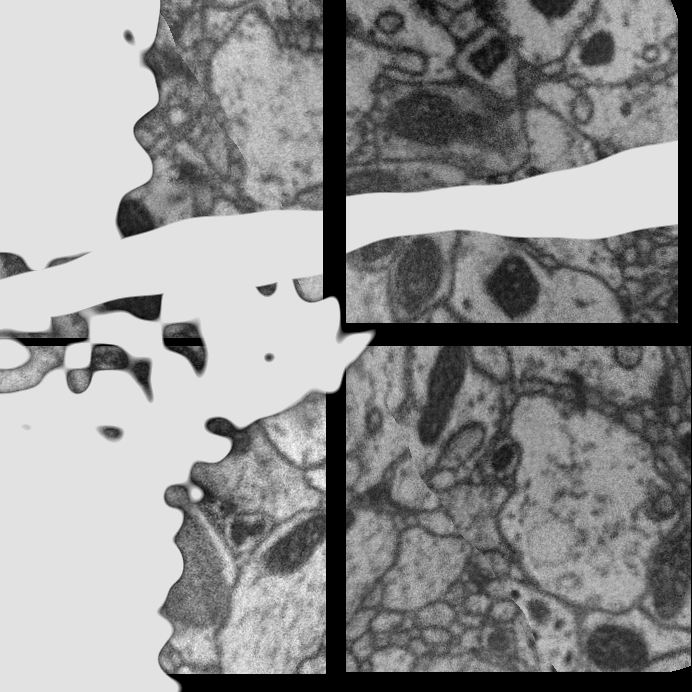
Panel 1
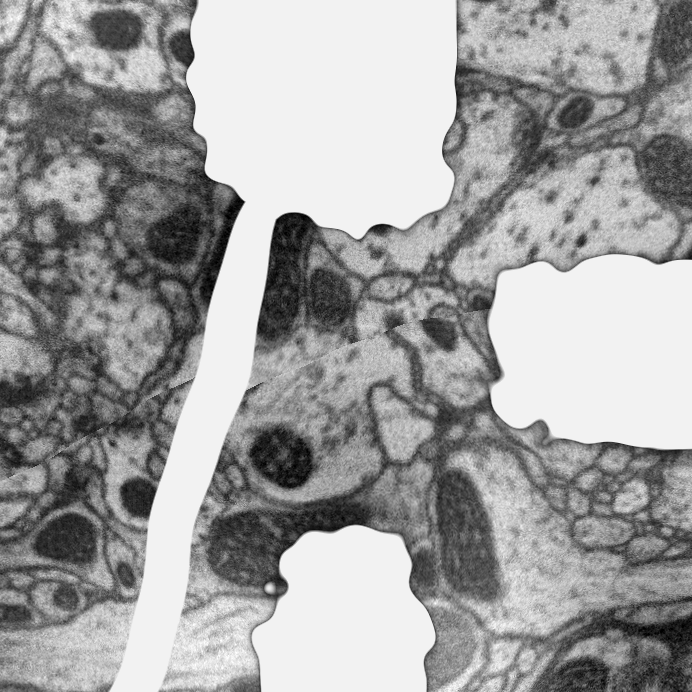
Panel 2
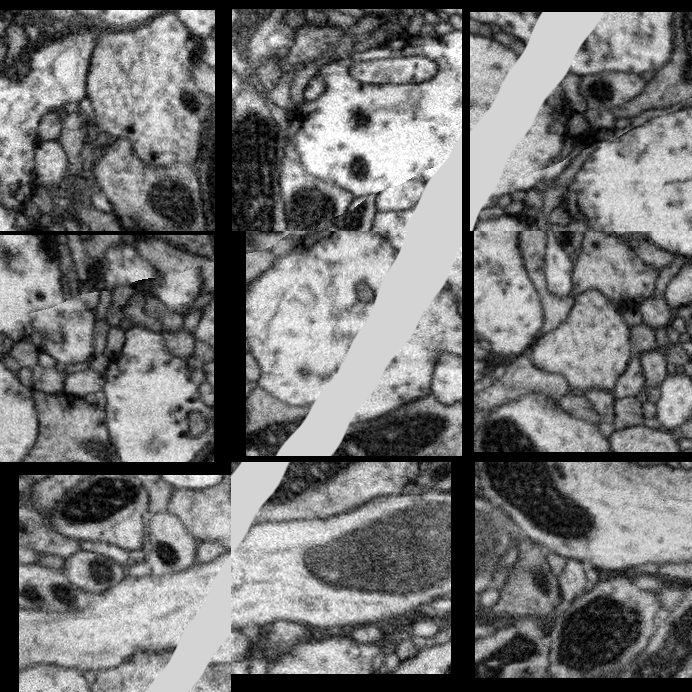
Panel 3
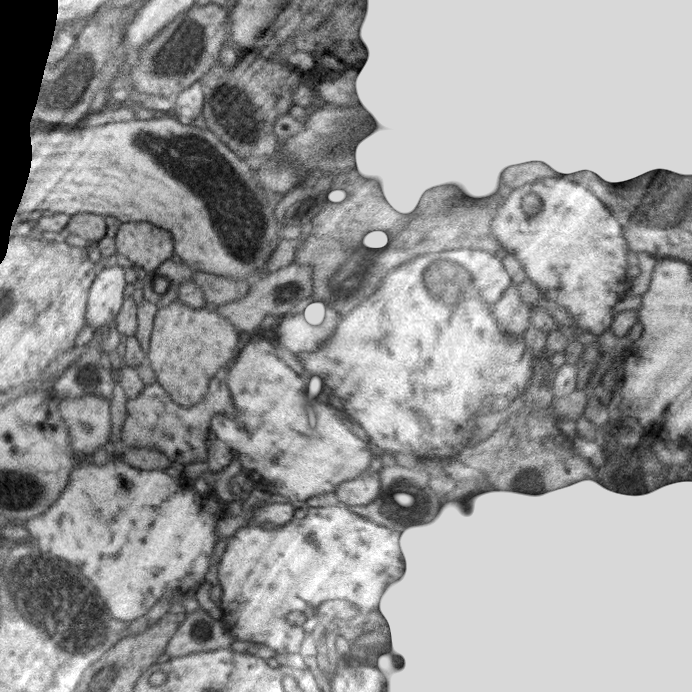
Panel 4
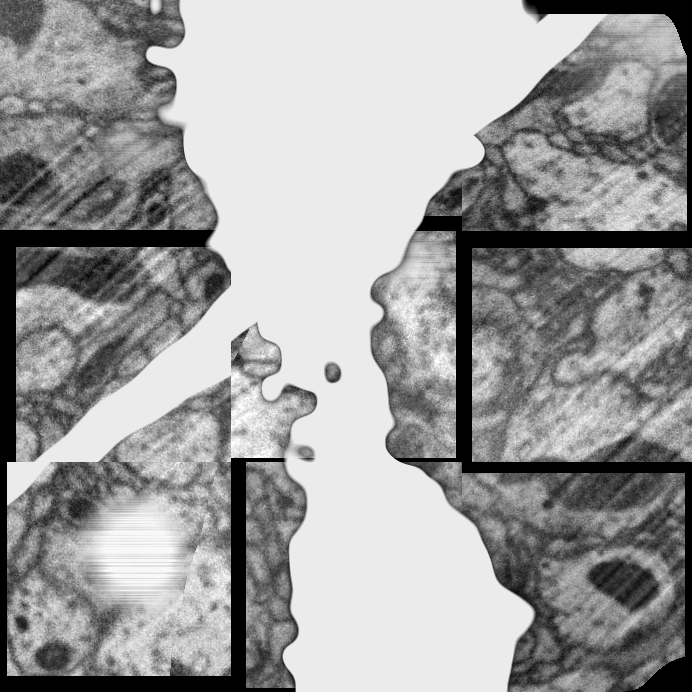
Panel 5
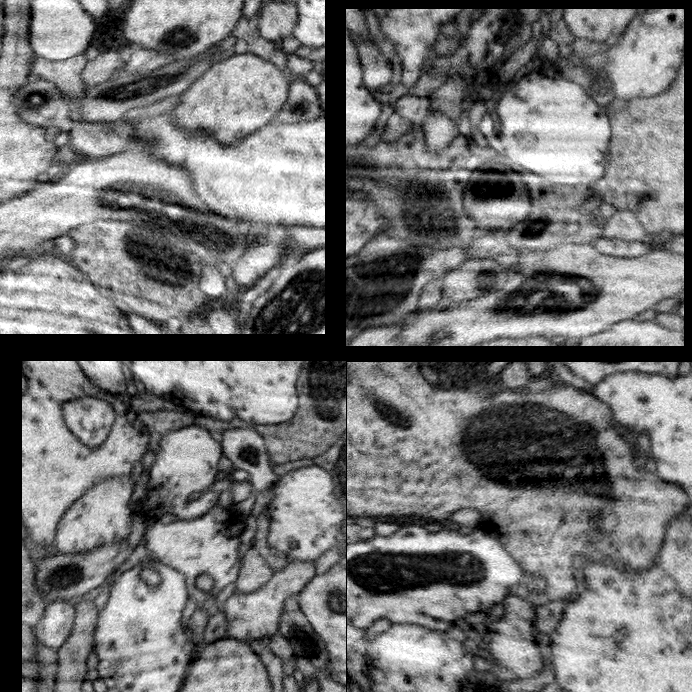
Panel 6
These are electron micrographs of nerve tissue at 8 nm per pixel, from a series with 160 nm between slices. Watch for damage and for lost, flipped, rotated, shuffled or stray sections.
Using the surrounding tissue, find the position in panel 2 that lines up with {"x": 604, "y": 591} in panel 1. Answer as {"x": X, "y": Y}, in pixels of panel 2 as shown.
{"x": 645, "y": 244}

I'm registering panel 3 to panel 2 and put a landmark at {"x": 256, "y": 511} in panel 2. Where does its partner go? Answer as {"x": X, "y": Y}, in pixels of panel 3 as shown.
{"x": 270, "y": 417}

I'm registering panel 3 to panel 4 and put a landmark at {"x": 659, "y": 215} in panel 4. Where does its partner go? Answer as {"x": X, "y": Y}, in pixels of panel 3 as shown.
{"x": 68, "y": 440}

